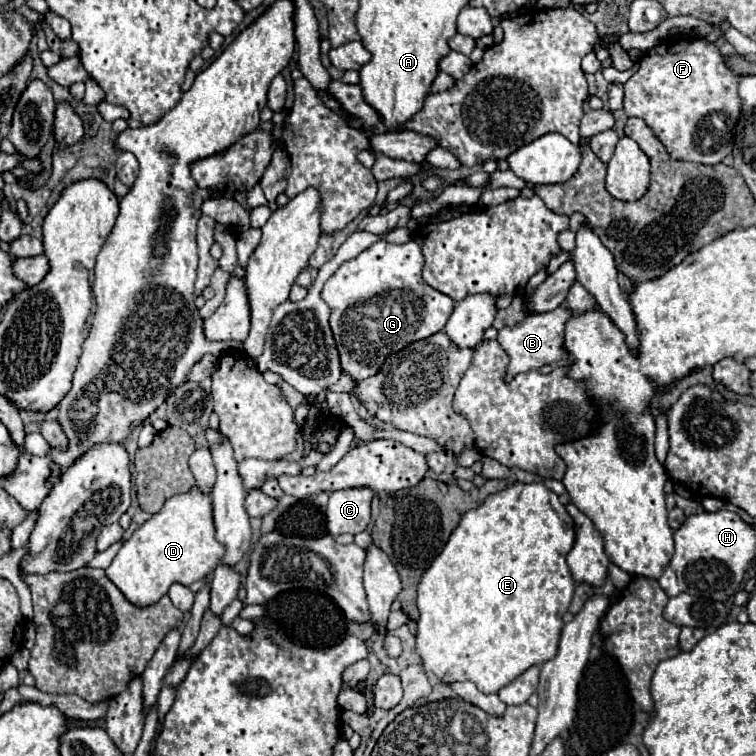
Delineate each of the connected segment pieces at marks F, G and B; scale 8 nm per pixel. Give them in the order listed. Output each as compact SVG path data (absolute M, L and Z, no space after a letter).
M700 36L678 42L662 42L644 54L640 70L624 84L624 112L628 116L642 118L666 146L670 158L714 166L720 164L734 148L734 126L740 114L736 86L738 76L724 64L716 44L710 44Z
M378 240L356 258L344 262L332 274L332 278L328 278L328 282L324 284L322 300L332 310L330 328L334 332L340 366L342 366L342 372L348 374L354 382L362 382L378 374L378 370L384 366L388 356L404 350L408 344L416 340L422 340L440 332L446 320L450 318L454 300L434 290L422 280L422 266L424 266L424 256L420 252L420 246L414 240L406 244L390 244L386 240Z
M560 306L560 308L556 308L552 312L544 312L544 314L528 314L516 326L502 328L498 332L498 344L502 346L502 350L510 358L504 380L510 382L516 374L538 370L538 368L546 366L546 364L562 364L562 362L566 362L568 354L566 354L566 350L562 350L562 334L564 334L564 324L566 324L566 320L570 316L572 316L572 312Z

